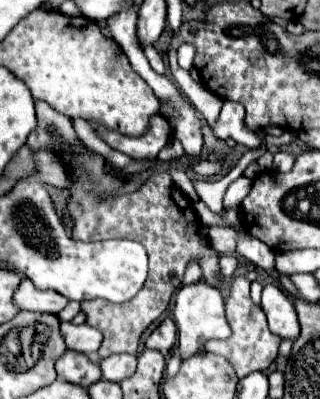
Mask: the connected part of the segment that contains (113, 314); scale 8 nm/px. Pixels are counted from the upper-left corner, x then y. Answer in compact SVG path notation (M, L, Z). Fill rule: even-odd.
M36 100L36 118L38 126L28 136L28 146L32 150L52 148L66 164L70 176L70 192L72 198L68 202L68 210L74 218L72 238L82 242L96 242L108 238L128 238L144 244L150 258L148 278L144 288L124 304L112 304L108 300L86 300L82 302L82 310L86 312L86 324L98 328L104 334L104 342L98 350L98 358L106 358L118 352L136 354L138 342L142 332L168 308L174 290L182 284L184 270L190 260L198 258L204 280L208 284L216 284L220 278L218 260L220 256L210 248L202 246L198 238L198 218L192 210L192 202L174 186L168 174L152 174L148 182L126 196L108 196L110 192L118 190L124 182L108 174L108 164L100 154L94 154L86 148L80 138L76 136L72 122L68 116L58 114L52 106L42 100ZM102 196L106 196L102 200Z

